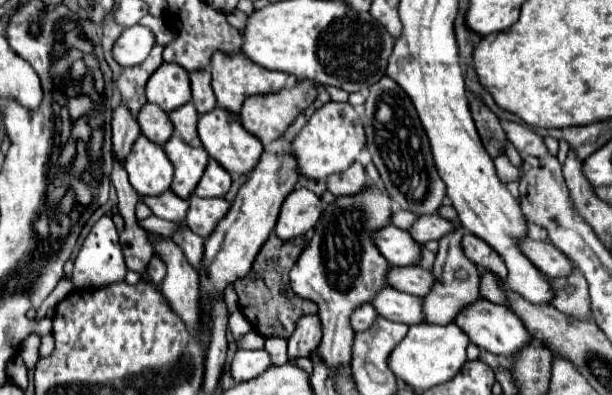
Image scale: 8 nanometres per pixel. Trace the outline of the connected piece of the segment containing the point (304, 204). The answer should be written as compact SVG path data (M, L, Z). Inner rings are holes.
M305 187L293 189L281 205L281 213L275 225L275 235L281 241L291 241L295 237L305 235L315 227L323 211L321 199Z

